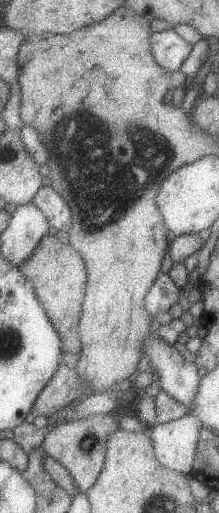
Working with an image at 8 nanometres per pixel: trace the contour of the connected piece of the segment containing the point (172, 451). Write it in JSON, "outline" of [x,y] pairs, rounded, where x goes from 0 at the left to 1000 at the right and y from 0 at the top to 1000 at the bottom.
{"outline":[[[868,805],[744,827],[712,825],[689,858],[726,901],[767,914],[868,926],[922,832]]]}

